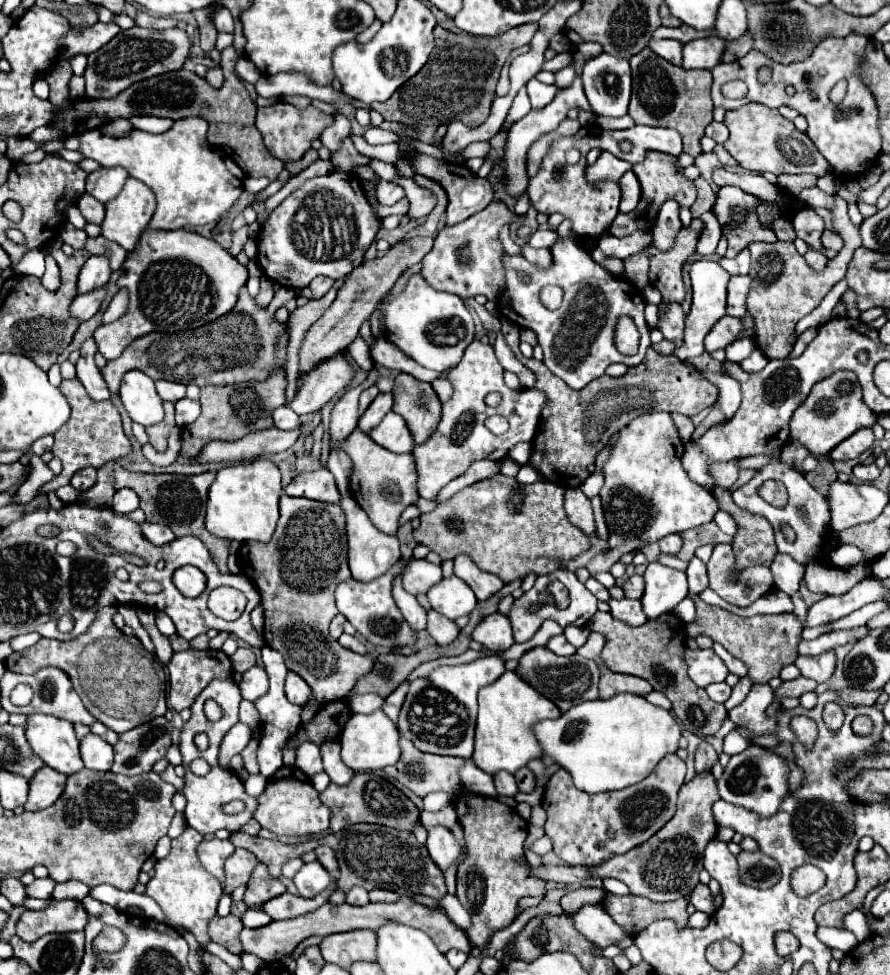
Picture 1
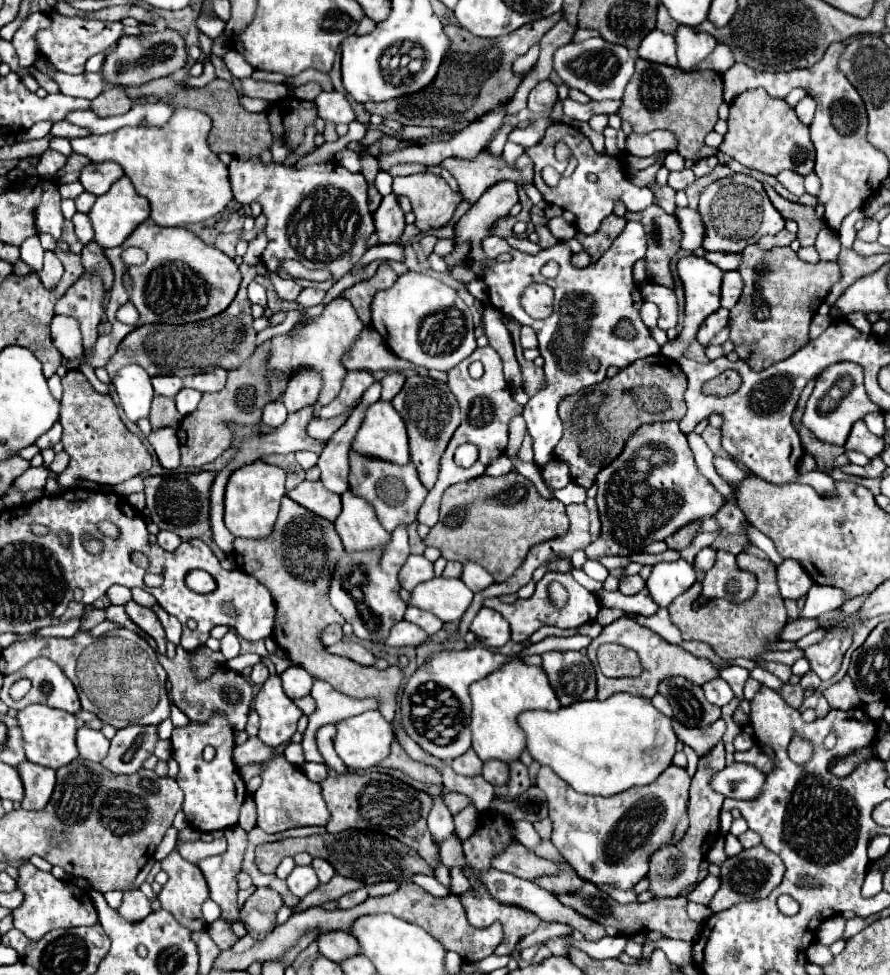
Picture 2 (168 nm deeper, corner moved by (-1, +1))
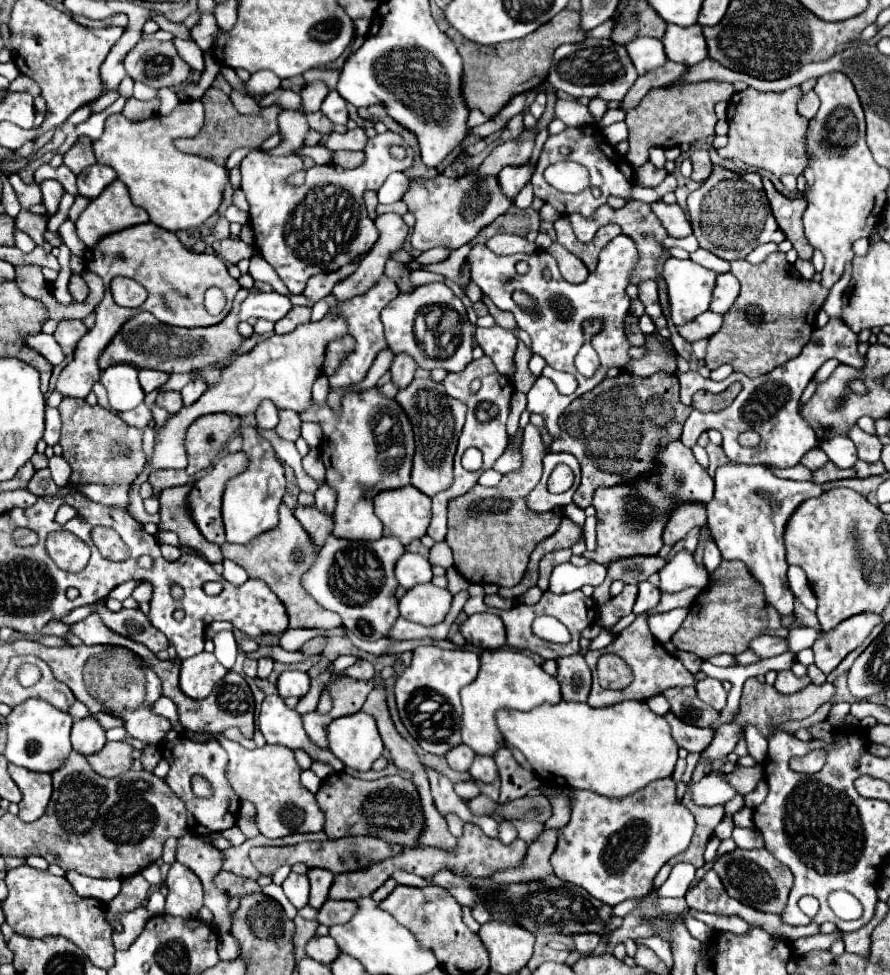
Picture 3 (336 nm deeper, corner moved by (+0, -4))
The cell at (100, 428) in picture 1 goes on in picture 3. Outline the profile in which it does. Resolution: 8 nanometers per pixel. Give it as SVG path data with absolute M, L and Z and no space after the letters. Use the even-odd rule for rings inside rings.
M63 399L59 405L61 413L61 441L63 457L71 465L71 483L131 483L145 465L143 453L143 431L129 427L121 417L113 415L101 405L87 405L85 399Z

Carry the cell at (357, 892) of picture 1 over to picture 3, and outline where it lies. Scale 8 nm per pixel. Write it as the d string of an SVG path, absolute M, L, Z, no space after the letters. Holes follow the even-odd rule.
M329 899L317 913L317 921L321 925L341 925L341 923L347 923L353 915L355 915L355 907L357 903L355 901L335 901L335 899Z

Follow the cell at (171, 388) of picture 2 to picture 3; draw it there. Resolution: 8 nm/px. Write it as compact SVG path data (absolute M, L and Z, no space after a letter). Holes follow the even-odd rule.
M139 369L139 383L141 383L141 389L145 393L151 393L159 387L163 387L167 383L169 375L163 373L163 371L153 371L153 369Z

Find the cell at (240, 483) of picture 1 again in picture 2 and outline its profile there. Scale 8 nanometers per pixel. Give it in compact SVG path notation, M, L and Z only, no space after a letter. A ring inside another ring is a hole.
M256 460L248 466L236 468L226 484L224 492L224 524L234 536L242 538L268 538L272 534L280 500L286 494L284 488L286 472L278 466L266 464L262 460Z

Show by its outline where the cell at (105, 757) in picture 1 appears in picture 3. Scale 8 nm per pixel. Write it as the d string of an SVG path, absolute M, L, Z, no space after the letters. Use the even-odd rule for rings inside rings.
M93 715L79 719L71 727L71 743L73 749L79 751L81 755L91 755L107 743L105 729L99 725L99 721Z

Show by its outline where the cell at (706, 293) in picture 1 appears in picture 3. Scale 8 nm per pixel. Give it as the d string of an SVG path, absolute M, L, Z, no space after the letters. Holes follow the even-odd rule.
M669 257L663 263L661 275L667 283L671 319L675 325L683 325L709 309L717 277L715 271L701 267L691 259Z

